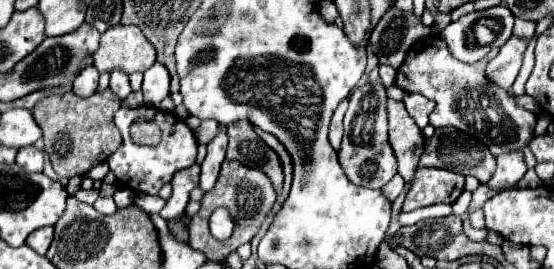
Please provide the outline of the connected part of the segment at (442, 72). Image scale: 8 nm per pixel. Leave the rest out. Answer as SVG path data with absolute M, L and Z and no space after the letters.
M430 35L430 37L424 37L420 39L412 51L408 51L404 63L400 65L398 73L396 73L396 85L406 91L406 93L420 93L424 95L426 99L434 101L434 111L430 113L430 125L434 127L446 127L446 125L452 125L476 139L480 139L494 157L498 157L500 153L508 153L508 151L518 151L518 149L524 149L528 143L532 143L532 139L538 139L534 137L534 125L536 125L536 115L518 107L516 105L516 99L512 93L496 87L494 83L488 83L486 75L484 75L484 67L488 65L490 59L494 59L498 55L498 49L490 51L484 59L468 65L468 63L462 63L458 59L454 59L444 43L442 37L436 37L436 35Z

